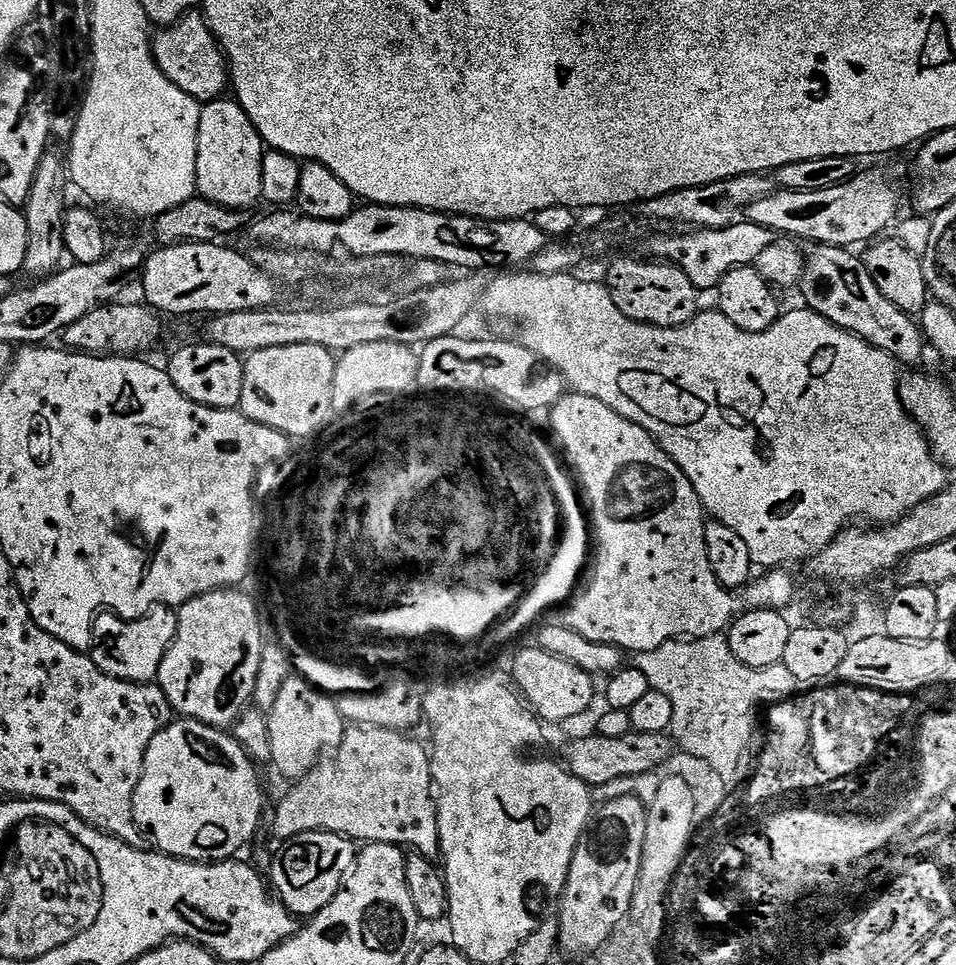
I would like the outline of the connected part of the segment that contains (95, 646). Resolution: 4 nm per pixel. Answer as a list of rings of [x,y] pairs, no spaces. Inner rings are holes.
[[[157,606],[136,620],[123,620],[111,610],[101,611],[92,624],[90,653],[98,670],[116,680],[128,680],[131,684],[153,683],[162,666],[162,658],[166,658],[166,650],[170,650],[176,637],[178,630],[176,614],[175,607]]]

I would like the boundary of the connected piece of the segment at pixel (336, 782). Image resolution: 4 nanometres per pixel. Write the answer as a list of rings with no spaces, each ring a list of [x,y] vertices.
[[[352,726],[349,727],[343,736],[343,742],[335,749],[332,755],[323,757],[319,763],[315,765],[302,779],[295,781],[291,788],[280,800],[276,812],[274,814],[274,822],[272,824],[273,834],[280,839],[280,842],[287,842],[296,836],[300,836],[306,832],[332,832],[345,836],[348,839],[365,843],[376,844],[392,844],[396,847],[409,846],[413,844],[413,848],[421,856],[428,859],[437,859],[440,853],[440,831],[438,830],[437,810],[439,808],[438,798],[435,791],[435,780],[432,779],[432,764],[429,751],[421,741],[412,738],[411,735],[403,731],[390,730],[384,728]]]

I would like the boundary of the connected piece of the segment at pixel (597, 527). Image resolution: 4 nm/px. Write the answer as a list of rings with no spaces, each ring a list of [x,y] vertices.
[[[580,392],[564,394],[552,405],[550,414],[555,443],[578,485],[594,541],[592,573],[588,585],[580,588],[567,605],[568,627],[582,638],[590,638],[590,642],[606,642],[628,654],[653,652],[671,640],[721,635],[740,615],[742,605],[736,597],[739,595],[724,588],[710,570],[704,537],[706,513],[690,478],[678,470],[649,432],[610,410],[606,402],[598,402],[598,398]]]

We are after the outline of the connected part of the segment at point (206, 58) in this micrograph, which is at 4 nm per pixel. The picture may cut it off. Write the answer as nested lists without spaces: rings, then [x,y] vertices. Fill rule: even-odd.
[[[193,10],[178,23],[161,27],[152,41],[152,53],[162,74],[196,100],[219,100],[225,95],[230,84],[230,65],[220,41],[199,11]]]

